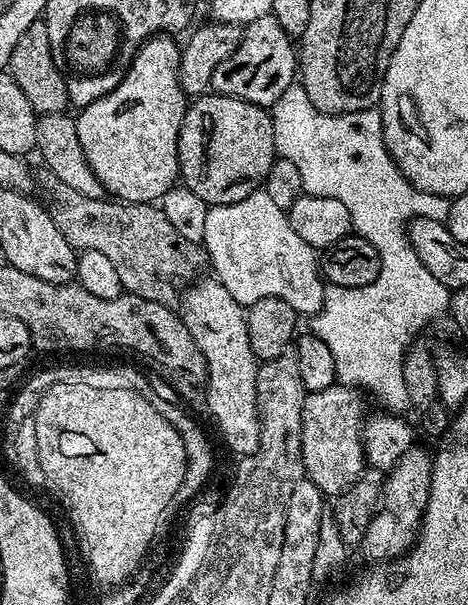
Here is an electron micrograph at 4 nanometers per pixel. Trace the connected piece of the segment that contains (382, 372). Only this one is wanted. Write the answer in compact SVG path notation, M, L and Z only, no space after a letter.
M295 81L291 87L284 89L284 93L280 93L280 97L274 103L270 111L270 120L272 121L272 129L274 130L274 150L279 156L288 161L292 161L292 165L296 165L296 169L300 172L302 178L302 189L305 194L319 195L320 197L336 197L336 201L341 201L342 204L348 205L348 217L350 218L350 226L353 234L358 235L362 239L368 240L376 249L376 253L380 253L382 258L382 268L376 277L376 281L372 281L366 287L335 287L327 286L326 296L322 302L322 307L318 310L318 314L313 316L312 334L320 337L320 341L324 341L324 345L328 345L328 350L332 352L332 357L336 360L336 373L338 374L338 383L361 389L367 396L371 395L376 402L379 403L379 408L385 409L390 413L405 412L405 407L408 407L410 398L408 397L408 389L404 385L404 377L402 376L402 359L406 352L411 350L414 339L414 334L417 331L422 331L429 325L433 319L438 319L441 315L445 316L450 310L451 288L446 287L440 281L436 281L436 277L432 277L432 273L428 273L428 269L424 269L424 261L420 261L420 257L416 253L414 246L410 244L408 234L408 224L412 219L441 219L445 221L448 217L448 205L450 199L445 195L433 195L432 193L424 193L420 189L416 189L404 177L404 173L400 173L400 169L396 165L396 161L388 153L388 149L384 145L384 129L382 128L382 113L378 107L369 107L363 111L356 113L348 113L347 115L325 115L320 109L316 109L316 105L312 105L312 101L308 101L308 93L304 90L301 82Z

